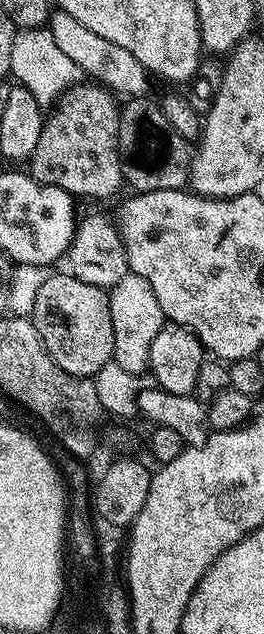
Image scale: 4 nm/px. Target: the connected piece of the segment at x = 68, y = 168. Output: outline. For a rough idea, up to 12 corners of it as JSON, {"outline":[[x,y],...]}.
{"outline":[[78,82],[55,100],[29,174],[72,198],[124,183],[116,97]]}

